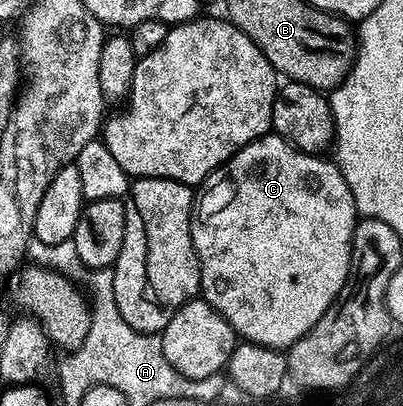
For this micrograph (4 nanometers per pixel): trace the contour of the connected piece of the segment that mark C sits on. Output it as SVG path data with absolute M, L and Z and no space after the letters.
M258 137L199 186L192 211L192 242L200 260L200 293L245 342L287 350L326 315L346 283L358 214L342 171L335 160L326 158L303 153L282 137Z

